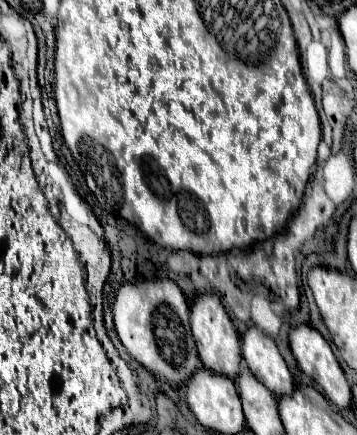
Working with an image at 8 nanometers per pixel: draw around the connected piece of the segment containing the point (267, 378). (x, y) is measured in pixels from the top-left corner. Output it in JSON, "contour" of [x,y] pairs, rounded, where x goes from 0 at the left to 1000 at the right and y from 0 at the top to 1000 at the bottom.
{"contour":[[[697,749],[675,782],[675,814],[714,869],[776,915],[821,906],[821,864],[770,786],[720,749]]]}

